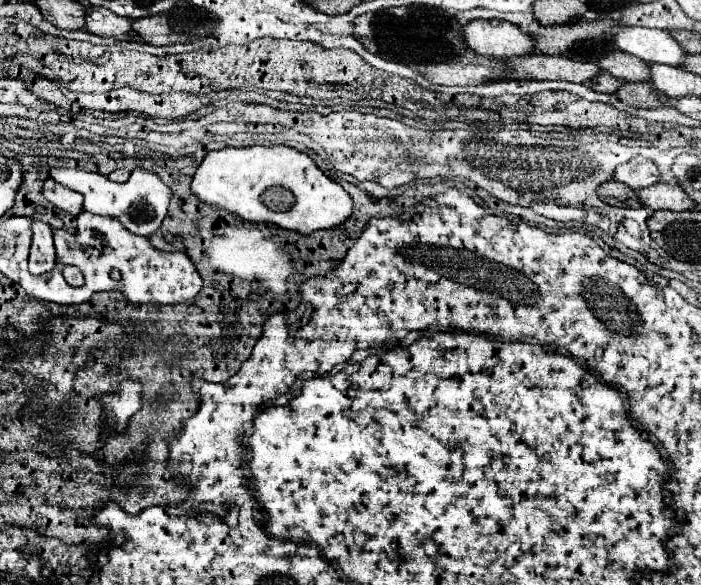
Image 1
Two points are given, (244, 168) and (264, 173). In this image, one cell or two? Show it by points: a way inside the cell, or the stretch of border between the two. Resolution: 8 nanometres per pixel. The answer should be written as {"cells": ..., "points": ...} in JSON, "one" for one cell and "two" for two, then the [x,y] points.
{"cells":"one","points":[[254,169]]}

